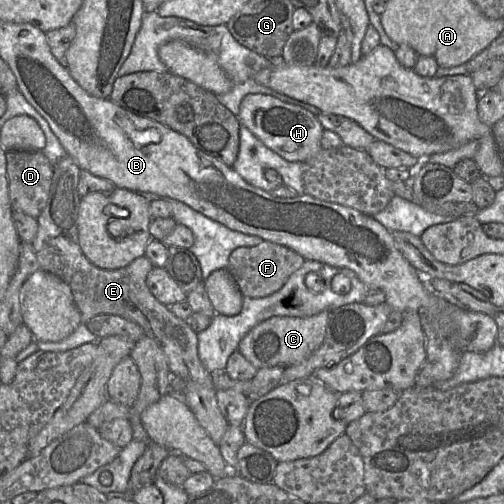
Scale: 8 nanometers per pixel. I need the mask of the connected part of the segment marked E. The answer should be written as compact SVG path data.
M66 155L52 168L49 196L37 217L38 230L31 242L40 270L58 276L70 286L82 323L97 315L112 314L138 324L146 335L155 339L165 353L173 375L172 393L186 402L200 425L218 445L229 424L218 406L211 372L200 361L197 333L185 320L160 303L147 287L147 276L154 265L145 255L118 269L102 269L89 261L79 244L80 167L71 156Z

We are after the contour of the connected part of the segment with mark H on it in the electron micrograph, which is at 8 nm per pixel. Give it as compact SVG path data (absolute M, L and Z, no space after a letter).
M249 94L240 104L237 116L241 125L247 127L266 147L291 162L305 163L322 148L324 128L317 116L310 111L288 104L265 94Z

